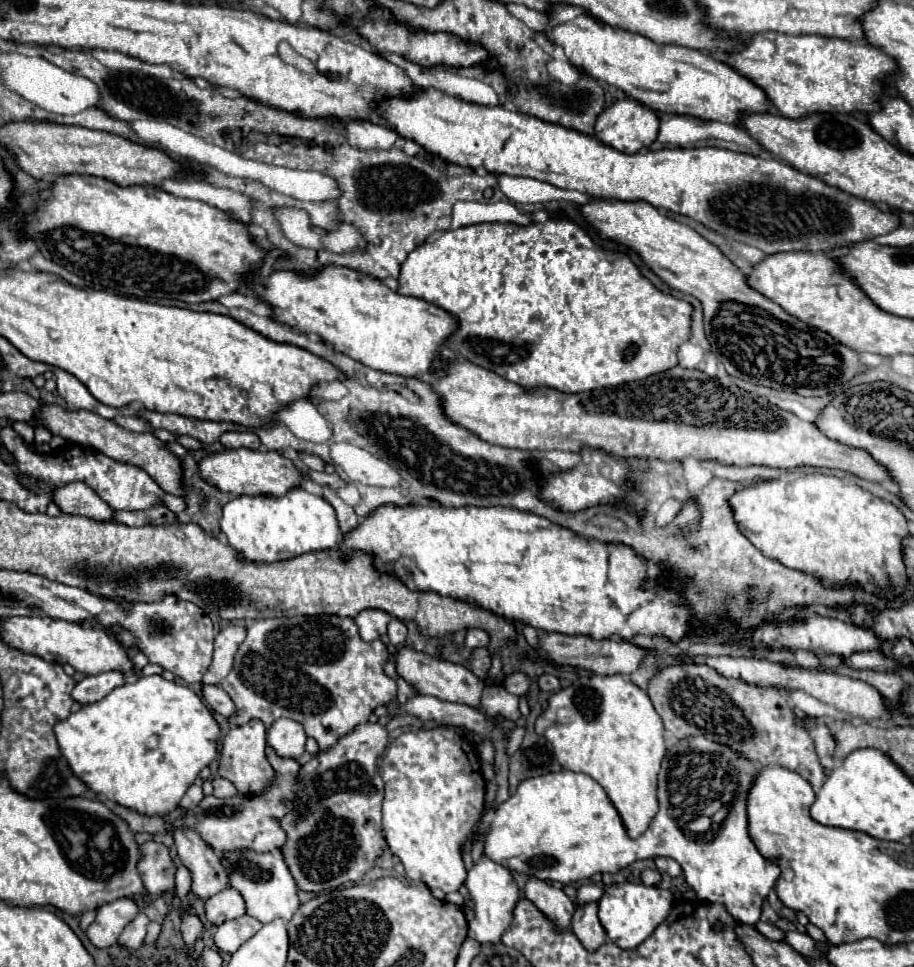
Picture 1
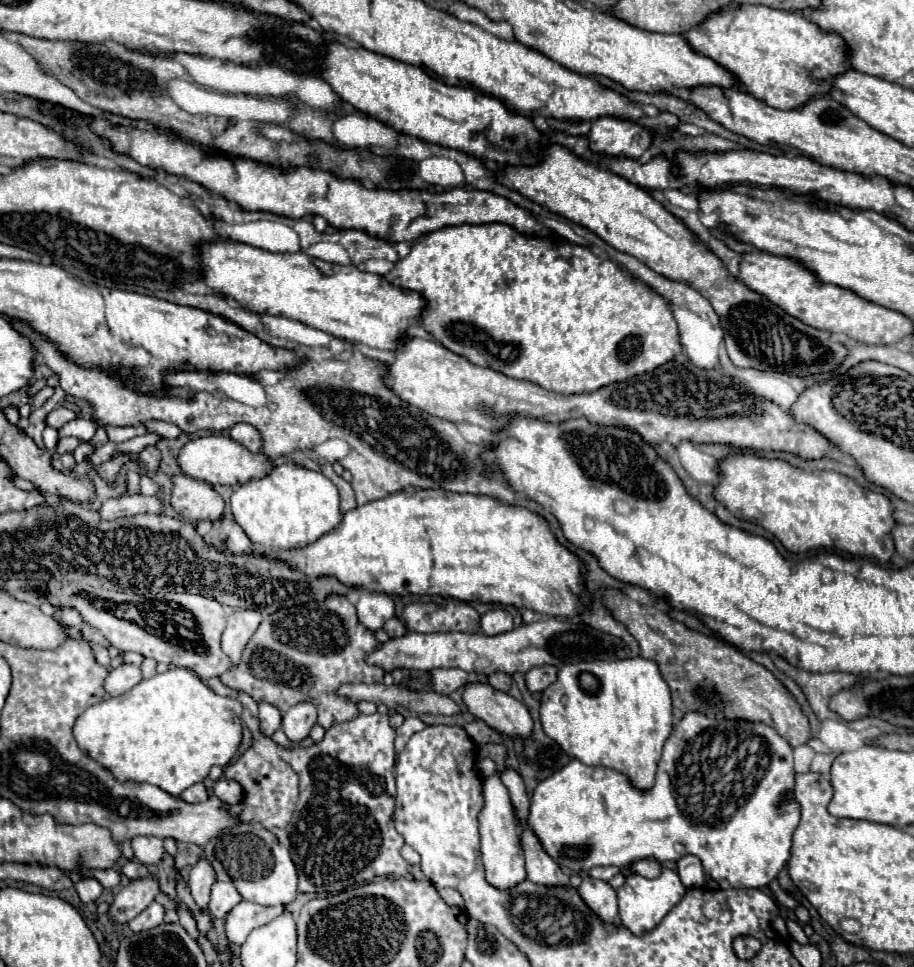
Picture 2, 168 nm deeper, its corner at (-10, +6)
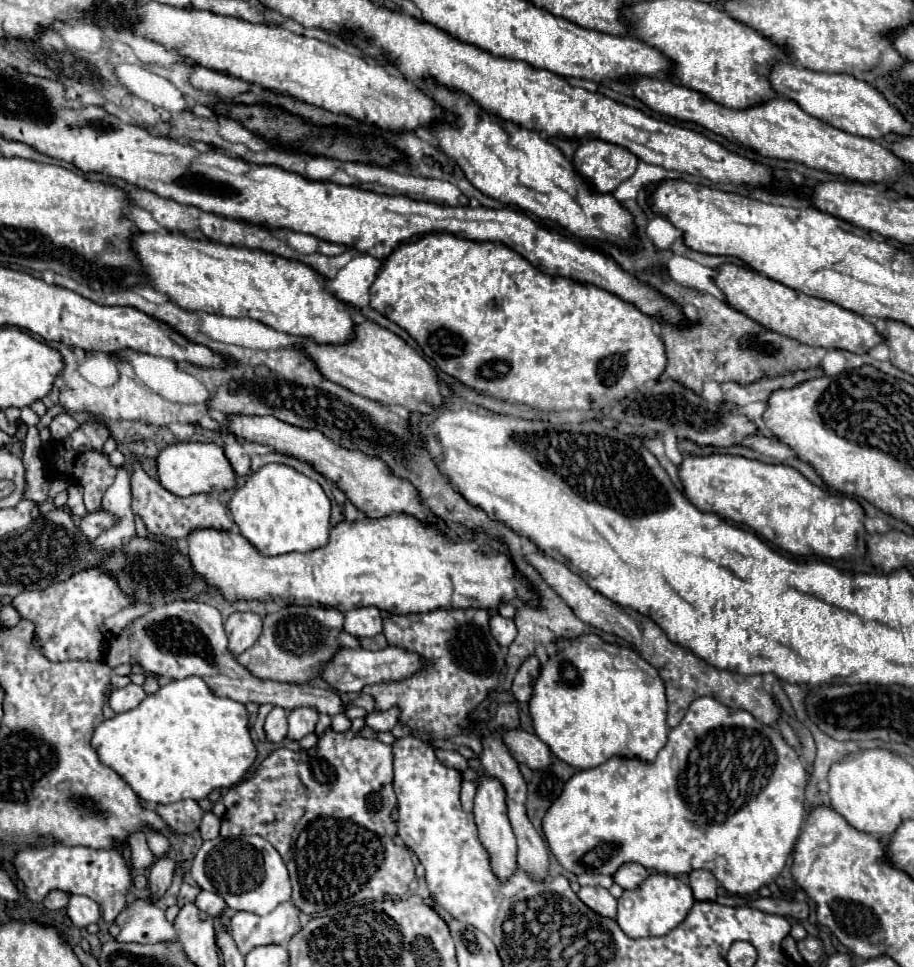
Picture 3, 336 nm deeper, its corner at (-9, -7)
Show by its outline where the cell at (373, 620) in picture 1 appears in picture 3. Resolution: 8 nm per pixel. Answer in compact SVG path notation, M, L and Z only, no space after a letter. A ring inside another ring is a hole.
M361 607L345 613L345 631L355 637L375 637L383 631L383 617L377 607Z

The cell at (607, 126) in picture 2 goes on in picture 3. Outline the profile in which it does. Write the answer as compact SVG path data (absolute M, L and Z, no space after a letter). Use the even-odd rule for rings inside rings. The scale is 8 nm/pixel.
M589 139L573 155L575 169L589 179L597 191L613 193L619 183L629 179L639 159L625 147L601 139Z

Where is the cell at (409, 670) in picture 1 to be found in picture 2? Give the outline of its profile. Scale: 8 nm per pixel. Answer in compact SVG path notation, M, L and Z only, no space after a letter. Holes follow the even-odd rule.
M468 684L462 696L468 710L496 732L522 740L532 736L534 722L528 708L510 694L498 692L490 684Z

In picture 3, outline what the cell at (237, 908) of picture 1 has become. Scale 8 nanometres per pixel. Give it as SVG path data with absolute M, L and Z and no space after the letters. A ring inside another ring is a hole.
M201 891L197 895L197 899L195 899L195 905L201 911L205 911L211 917L217 917L217 919L223 917L225 915L225 909L227 909L227 903L223 901L223 897L219 897L217 893L209 893L209 891Z

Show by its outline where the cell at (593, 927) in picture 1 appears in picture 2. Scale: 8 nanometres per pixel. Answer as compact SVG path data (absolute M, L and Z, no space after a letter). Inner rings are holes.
M584 876L580 888L578 888L582 900L604 920L614 922L618 916L618 904L616 904L616 890L604 882L590 876Z

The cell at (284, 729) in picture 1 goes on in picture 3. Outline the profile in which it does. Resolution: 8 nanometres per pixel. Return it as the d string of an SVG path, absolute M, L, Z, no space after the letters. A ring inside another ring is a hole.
M309 707L293 709L289 713L289 733L287 733L287 739L299 741L305 735L313 733L315 731L315 723L317 723L317 717L319 717L319 713L315 709L309 709Z

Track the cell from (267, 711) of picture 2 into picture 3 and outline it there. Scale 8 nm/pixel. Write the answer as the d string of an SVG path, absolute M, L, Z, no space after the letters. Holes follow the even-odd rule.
M273 707L265 719L265 735L271 741L281 741L287 735L287 711Z

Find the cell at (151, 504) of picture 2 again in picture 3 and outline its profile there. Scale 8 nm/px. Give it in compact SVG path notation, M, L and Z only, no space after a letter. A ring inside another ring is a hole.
M103 509L95 511L95 513L87 513L79 525L79 529L89 537L89 539L97 539L103 531L115 527L119 523L119 519Z

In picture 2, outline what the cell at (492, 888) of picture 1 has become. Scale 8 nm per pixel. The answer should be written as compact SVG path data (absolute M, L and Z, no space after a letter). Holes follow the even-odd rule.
M498 774L482 780L482 796L484 796L484 806L478 814L478 824L480 824L480 838L482 838L482 862L486 866L486 880L496 888L512 888L520 880L526 880L524 852L520 846L520 838L516 834L510 796L504 784L500 782Z

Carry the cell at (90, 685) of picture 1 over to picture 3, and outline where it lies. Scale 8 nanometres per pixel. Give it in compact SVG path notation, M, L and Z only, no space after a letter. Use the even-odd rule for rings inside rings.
M129 683L127 687L123 689L115 689L109 697L109 705L115 713L123 713L123 711L129 711L129 709L135 709L141 701L145 699L145 691L141 685L135 685L135 683Z

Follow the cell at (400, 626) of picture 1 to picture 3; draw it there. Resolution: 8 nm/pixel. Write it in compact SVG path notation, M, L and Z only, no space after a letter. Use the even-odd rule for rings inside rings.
M383 633L371 637L371 639L359 639L361 641L361 647L363 649L369 649L369 651L379 651L379 649L385 649L387 647L387 639L383 637Z

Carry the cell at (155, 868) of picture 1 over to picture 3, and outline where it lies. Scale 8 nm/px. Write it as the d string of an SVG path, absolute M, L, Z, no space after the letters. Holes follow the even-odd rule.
M143 833L131 835L129 847L131 847L131 865L133 865L135 869L147 869L147 867L153 865L155 855L151 853L151 849L149 849Z

